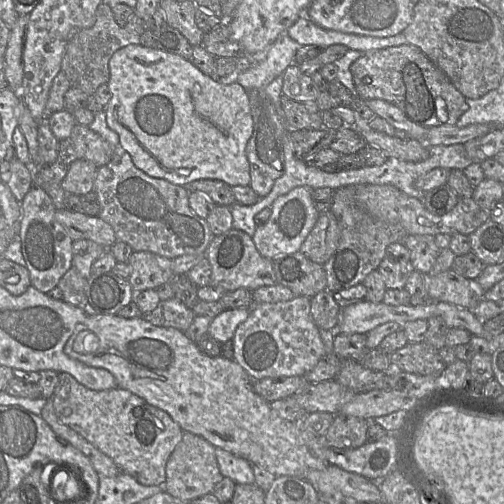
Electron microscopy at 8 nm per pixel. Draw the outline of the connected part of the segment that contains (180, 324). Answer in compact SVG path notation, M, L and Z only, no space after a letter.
M176 298L159 302L150 313L141 317L158 327L172 327L185 332L195 318L192 309L185 306Z

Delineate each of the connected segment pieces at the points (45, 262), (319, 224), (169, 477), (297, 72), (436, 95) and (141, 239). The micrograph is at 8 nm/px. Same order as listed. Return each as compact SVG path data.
M33 185L21 201L17 237L21 243L31 285L46 294L57 286L61 277L72 267L73 240L65 228L56 221L55 212L52 199L43 188L38 186Z
M331 211L322 212L299 251L311 261L324 265L335 253L339 241L336 218Z
M184 432L177 447L166 464L164 490L171 496L190 503L212 493L215 485L223 479L215 455L215 447L198 435Z
M293 63L283 74L282 94L297 102L316 102L320 92L311 76L304 74L299 64Z
M408 43L365 52L352 63L350 71L359 99L382 99L399 108L411 122L421 127L453 126L469 108L466 98L447 76L419 48Z
M121 151L119 163L109 162L98 168L93 191L100 205L99 217L112 227L117 241L128 244L135 252L152 252L169 259L186 254L204 254L214 237L206 220L189 206L189 192L184 186L148 176L134 165L126 151Z

